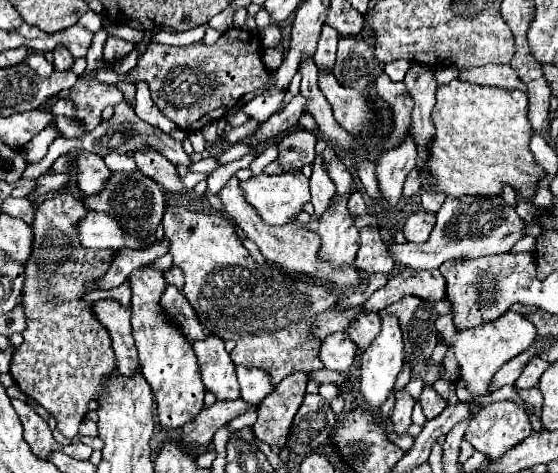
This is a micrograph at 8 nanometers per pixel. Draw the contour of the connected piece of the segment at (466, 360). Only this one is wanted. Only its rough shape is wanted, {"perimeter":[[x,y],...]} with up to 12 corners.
{"perimeter":[[520,313],[464,329],[436,319],[472,395],[536,337]]}

